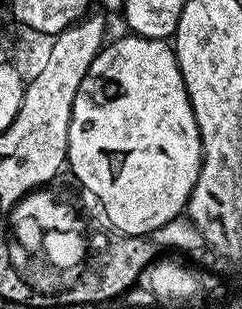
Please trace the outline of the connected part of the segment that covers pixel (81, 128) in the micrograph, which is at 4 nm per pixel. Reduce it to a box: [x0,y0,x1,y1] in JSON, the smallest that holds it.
[66,36,203,238]

